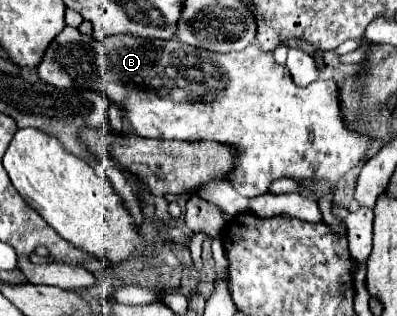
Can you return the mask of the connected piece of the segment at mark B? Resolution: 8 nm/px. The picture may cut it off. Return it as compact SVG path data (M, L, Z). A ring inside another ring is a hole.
M64 27L64 31L48 45L36 71L44 83L50 83L58 89L74 87L104 93L110 103L122 109L130 131L138 137L178 141L212 139L236 145L240 149L238 171L234 171L228 181L244 197L268 193L272 181L280 177L290 177L296 181L326 177L336 183L346 171L362 161L362 155L370 147L370 139L344 127L334 81L318 79L308 87L296 87L288 69L284 65L276 65L272 53L264 53L256 45L250 45L238 53L222 55L188 47L176 39L156 39L154 55L154 39L112 35L106 37L106 43L102 43L94 35L80 33L76 27Z

